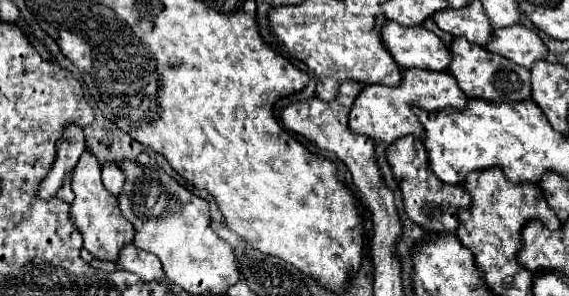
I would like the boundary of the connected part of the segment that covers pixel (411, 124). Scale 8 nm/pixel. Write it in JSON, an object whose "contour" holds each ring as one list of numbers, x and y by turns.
{"contour":[[409,68,401,72,401,84,397,88,381,86,381,84,365,84,361,94,357,96,351,114,349,114,349,128,357,134,369,136,373,140,391,144,397,138,403,138,407,134,425,140,423,128,419,128,419,120,413,114,413,108,421,108,427,112,439,112,445,108,463,110,467,106,467,96,457,86,455,76,449,72,433,72,433,70,419,70]]}

